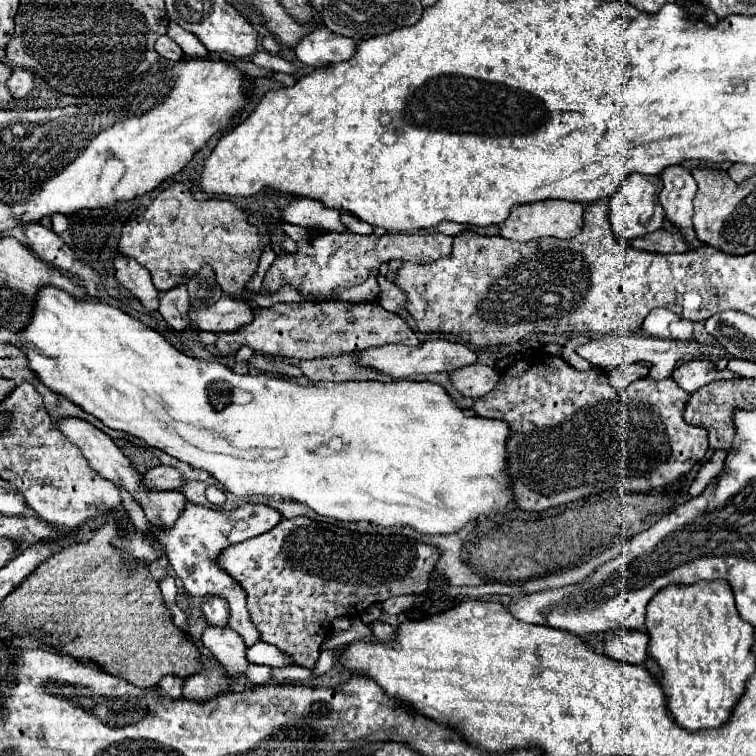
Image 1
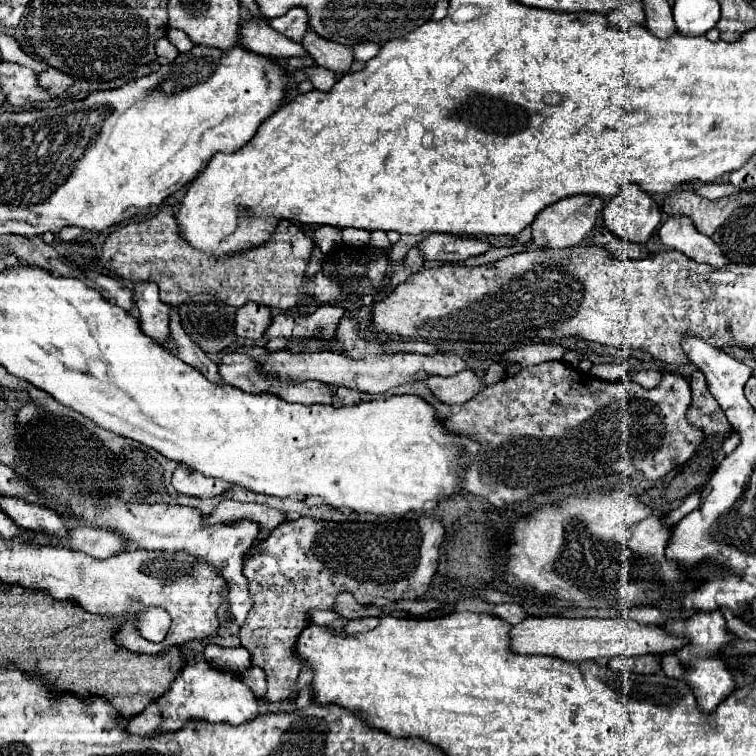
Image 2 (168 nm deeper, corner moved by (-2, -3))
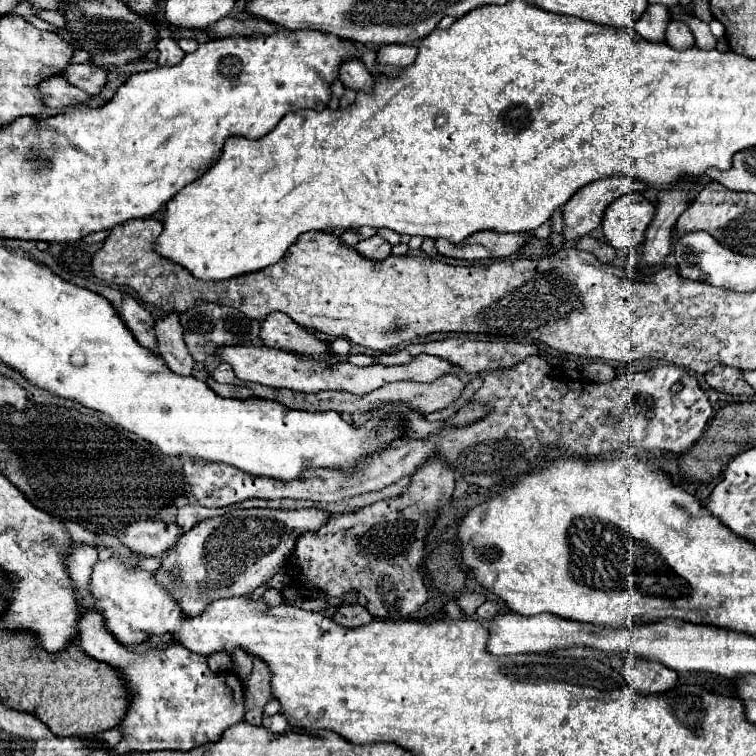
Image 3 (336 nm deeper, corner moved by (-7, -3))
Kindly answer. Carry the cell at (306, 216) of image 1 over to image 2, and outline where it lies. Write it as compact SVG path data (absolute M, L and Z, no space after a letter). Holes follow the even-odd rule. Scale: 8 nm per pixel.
M342 229L342 239L348 245L364 247L366 243L370 243L370 233L368 231L358 231L358 229Z

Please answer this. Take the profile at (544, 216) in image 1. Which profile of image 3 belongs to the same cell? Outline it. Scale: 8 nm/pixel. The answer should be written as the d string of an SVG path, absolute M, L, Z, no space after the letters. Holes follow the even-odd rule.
M615 175L615 177L609 177L609 179L601 179L601 181L595 181L595 183L589 183L587 187L579 189L565 205L563 205L563 239L565 241L577 241L581 239L583 235L595 231L601 227L601 217L603 217L603 211L609 207L611 201L619 199L621 195L627 195L627 193L641 193L645 191L647 185L639 183L635 177L631 175Z

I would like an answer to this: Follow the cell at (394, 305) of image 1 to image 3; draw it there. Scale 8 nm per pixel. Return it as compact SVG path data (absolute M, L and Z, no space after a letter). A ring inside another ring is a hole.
M371 237L371 239L365 239L365 241L359 241L355 245L355 251L359 251L359 255L363 255L365 259L371 259L371 261L383 261L391 255L391 245L381 239L381 237Z

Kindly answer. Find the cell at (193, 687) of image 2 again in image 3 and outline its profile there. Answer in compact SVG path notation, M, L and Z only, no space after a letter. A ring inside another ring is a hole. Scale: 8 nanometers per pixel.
M81 543L69 545L65 555L65 567L75 583L77 603L79 603L79 647L97 661L105 661L117 667L131 687L131 707L119 725L123 729L123 739L113 751L123 755L129 751L161 751L179 749L189 751L207 741L217 741L225 729L235 723L245 721L245 699L243 683L239 679L239 691L229 685L227 673L213 673L207 665L207 657L187 651L183 645L167 647L147 647L143 651L129 651L123 647L109 631L103 627L103 617L93 609L95 599L89 591L91 571L97 561L97 549Z

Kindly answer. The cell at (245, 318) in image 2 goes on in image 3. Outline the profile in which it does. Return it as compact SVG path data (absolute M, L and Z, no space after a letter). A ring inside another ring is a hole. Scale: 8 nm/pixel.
M285 313L267 315L261 321L259 339L267 347L287 349L287 351L293 351L293 353L299 353L299 355L311 355L315 359L325 359L325 361L327 359L329 361L337 361L335 357L331 357L331 353L327 351L327 345L323 341L319 341L317 337L313 337L311 333L301 329Z

